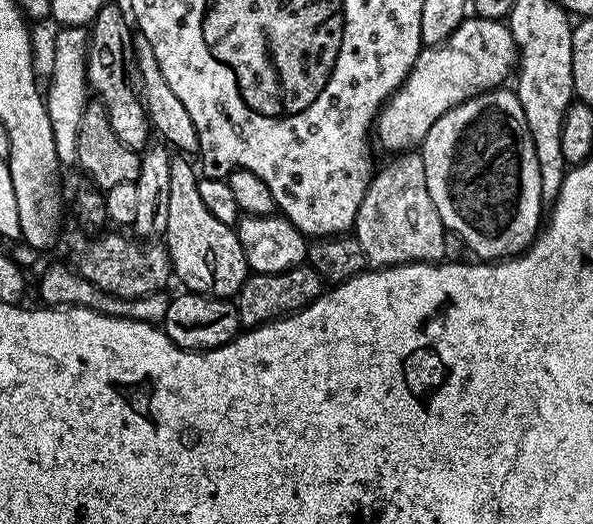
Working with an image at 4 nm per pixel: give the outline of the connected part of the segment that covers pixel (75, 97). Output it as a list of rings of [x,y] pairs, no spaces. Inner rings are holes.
[[[63,27],[55,37],[55,54],[51,57],[51,86],[46,86],[47,114],[53,123],[53,139],[57,143],[60,158],[74,158],[77,147],[77,127],[81,127],[81,111],[89,100],[87,83],[88,30],[83,27]]]

